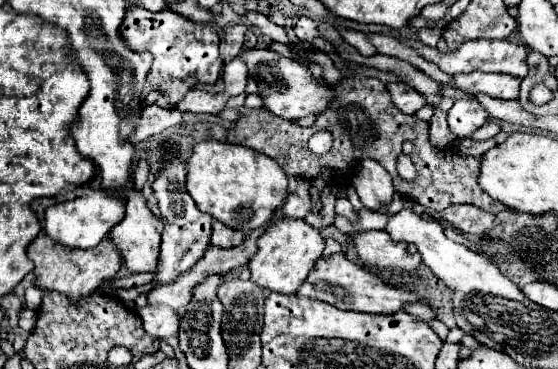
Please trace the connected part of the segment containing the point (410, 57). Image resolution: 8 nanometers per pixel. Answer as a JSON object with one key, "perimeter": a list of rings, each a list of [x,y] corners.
{"perimeter":[[[368,33],[366,34],[367,38],[377,46],[379,52],[387,54],[387,56],[395,56],[395,58],[401,58],[401,60],[407,60],[409,64],[413,64],[415,68],[419,68],[421,72],[425,72],[427,76],[431,76],[437,84],[449,84],[451,76],[445,74],[443,70],[439,70],[439,66],[435,66],[433,62],[427,62],[425,58],[421,58],[415,48],[411,46],[405,46],[401,44],[399,40],[391,38],[391,36],[383,36],[383,34]]]}

